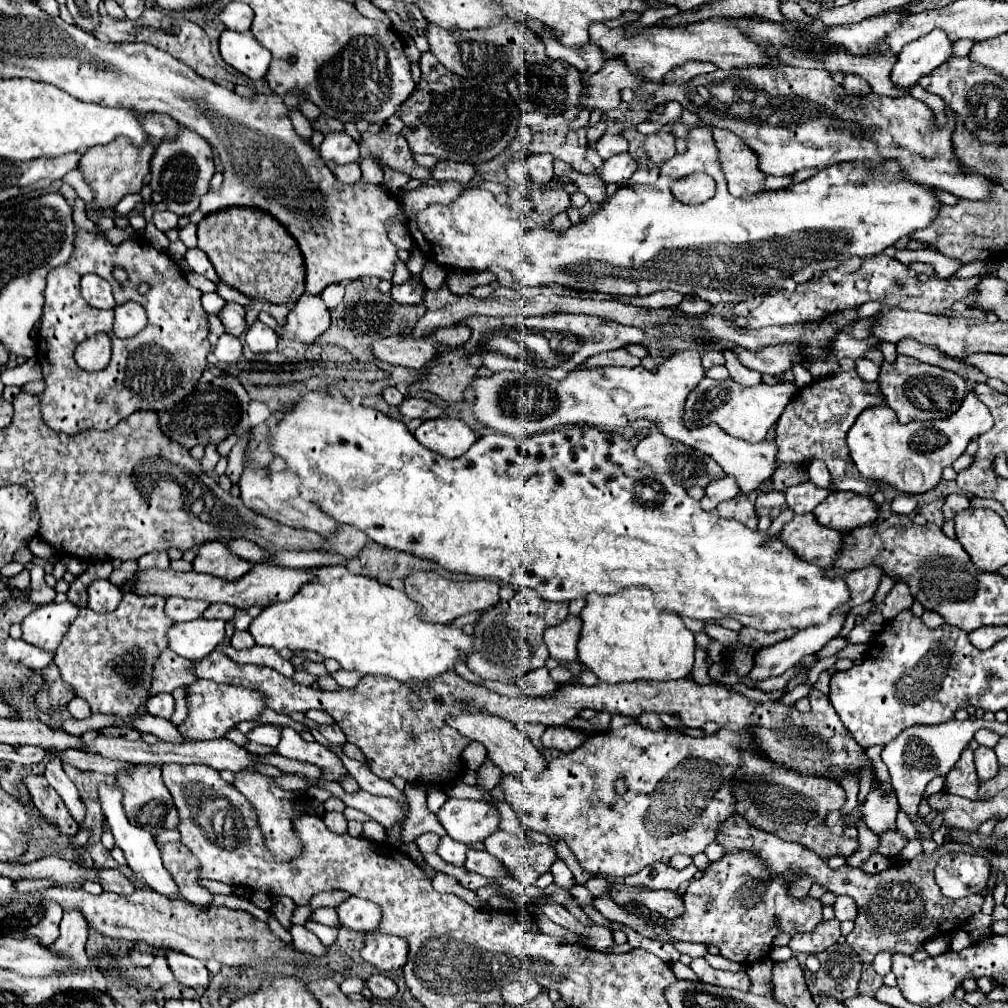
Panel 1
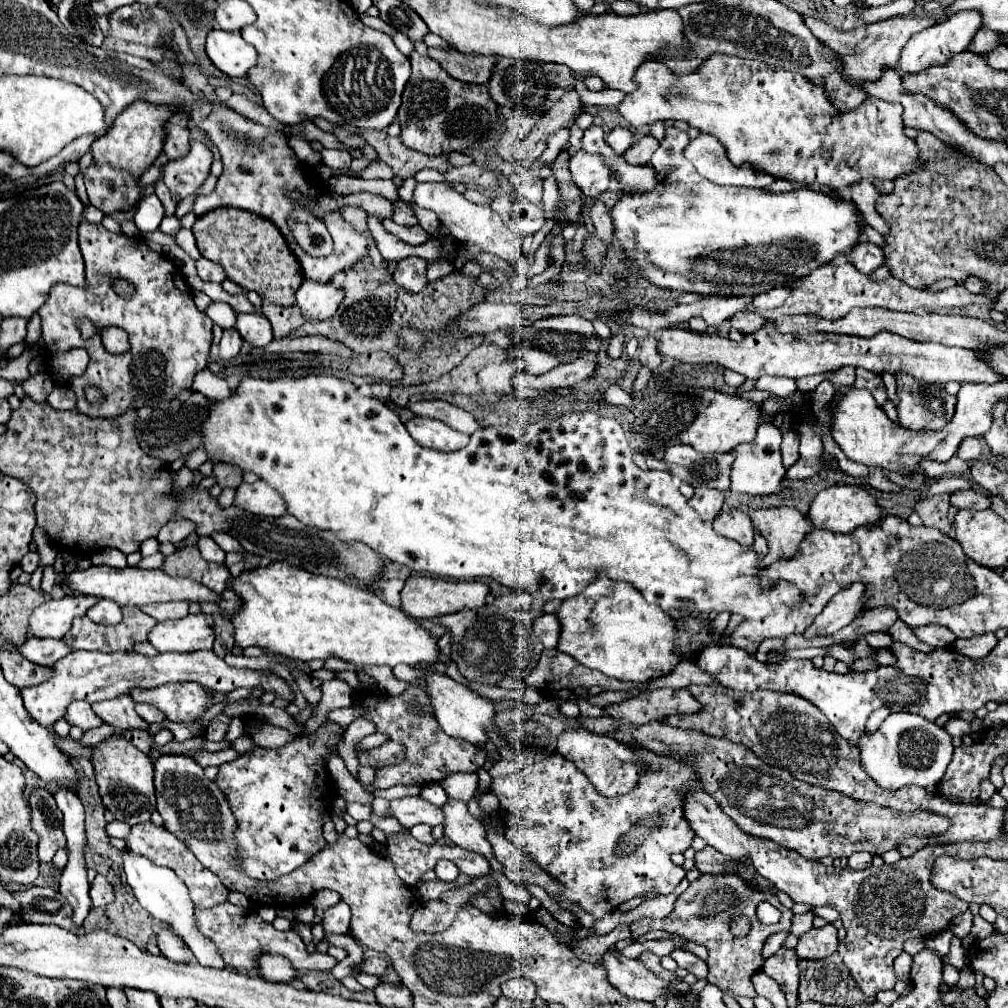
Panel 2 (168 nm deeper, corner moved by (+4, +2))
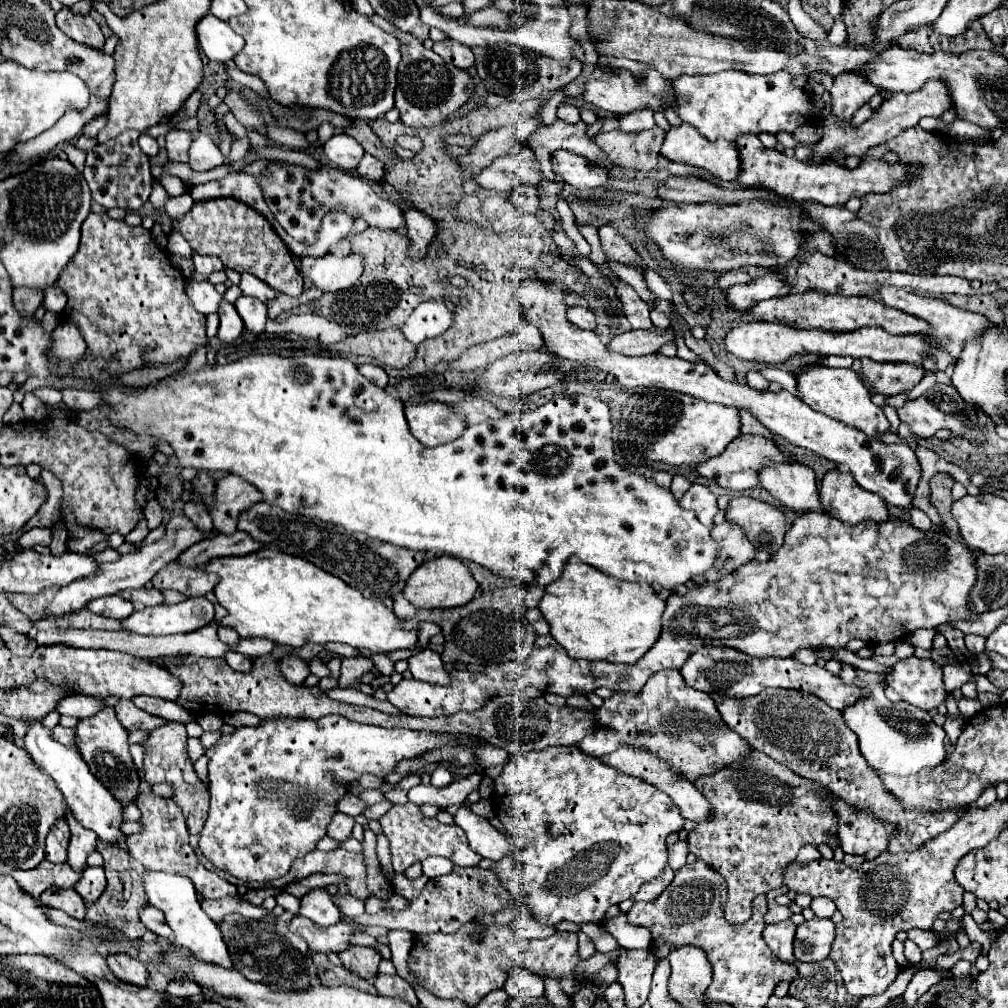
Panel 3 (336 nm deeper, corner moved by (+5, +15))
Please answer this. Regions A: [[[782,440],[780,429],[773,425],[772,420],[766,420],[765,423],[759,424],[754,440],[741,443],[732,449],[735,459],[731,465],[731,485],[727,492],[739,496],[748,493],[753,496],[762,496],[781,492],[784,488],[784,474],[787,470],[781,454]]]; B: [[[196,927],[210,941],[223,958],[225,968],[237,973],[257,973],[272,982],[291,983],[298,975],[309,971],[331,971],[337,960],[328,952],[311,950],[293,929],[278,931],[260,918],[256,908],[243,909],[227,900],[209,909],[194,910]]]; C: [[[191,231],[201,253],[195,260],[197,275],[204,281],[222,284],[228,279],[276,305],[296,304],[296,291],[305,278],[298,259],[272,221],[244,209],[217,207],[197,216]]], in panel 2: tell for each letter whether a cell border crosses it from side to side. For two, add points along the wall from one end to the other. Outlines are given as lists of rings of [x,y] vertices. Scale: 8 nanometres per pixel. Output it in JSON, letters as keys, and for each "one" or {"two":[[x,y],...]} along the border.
{"A":"one","B":{"two":[[256,972],[258,959],[265,953],[271,953],[283,956],[298,974]]},"C":{"two":[[201,256],[217,262],[227,278]]}}

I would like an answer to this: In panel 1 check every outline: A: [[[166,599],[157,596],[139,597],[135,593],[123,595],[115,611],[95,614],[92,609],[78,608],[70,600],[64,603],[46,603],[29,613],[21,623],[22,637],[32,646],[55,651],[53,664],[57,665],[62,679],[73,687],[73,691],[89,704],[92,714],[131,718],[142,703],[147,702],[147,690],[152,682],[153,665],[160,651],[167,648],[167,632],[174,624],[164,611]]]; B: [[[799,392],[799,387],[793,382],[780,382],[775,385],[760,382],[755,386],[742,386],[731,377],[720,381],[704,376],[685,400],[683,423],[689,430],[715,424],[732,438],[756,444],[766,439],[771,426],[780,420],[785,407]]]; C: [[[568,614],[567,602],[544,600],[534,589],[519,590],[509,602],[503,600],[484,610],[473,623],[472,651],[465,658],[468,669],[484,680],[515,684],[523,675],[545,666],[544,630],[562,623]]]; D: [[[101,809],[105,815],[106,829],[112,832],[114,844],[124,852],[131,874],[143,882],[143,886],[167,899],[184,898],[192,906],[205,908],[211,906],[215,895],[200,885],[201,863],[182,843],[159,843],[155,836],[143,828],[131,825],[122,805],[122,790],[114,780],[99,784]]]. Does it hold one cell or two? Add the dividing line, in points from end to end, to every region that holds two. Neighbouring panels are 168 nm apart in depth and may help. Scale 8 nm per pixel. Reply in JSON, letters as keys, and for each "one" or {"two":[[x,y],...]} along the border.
{"A":{"two":[[81,608],[67,629],[55,650]]},"B":"one","C":"one","D":{"two":[[157,842],[156,845],[163,866],[174,879],[178,887],[179,896]]}}

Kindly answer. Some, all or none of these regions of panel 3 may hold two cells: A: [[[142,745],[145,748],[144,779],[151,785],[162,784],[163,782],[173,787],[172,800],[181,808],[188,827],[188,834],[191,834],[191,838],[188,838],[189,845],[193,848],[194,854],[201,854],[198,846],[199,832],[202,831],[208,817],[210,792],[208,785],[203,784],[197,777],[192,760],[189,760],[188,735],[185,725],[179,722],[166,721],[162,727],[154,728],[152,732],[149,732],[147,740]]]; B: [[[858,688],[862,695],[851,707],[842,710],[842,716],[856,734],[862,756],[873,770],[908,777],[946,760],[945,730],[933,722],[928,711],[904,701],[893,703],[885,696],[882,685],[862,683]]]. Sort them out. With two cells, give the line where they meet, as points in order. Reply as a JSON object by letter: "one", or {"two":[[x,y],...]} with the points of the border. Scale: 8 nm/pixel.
{"A":"one","B":"one"}

